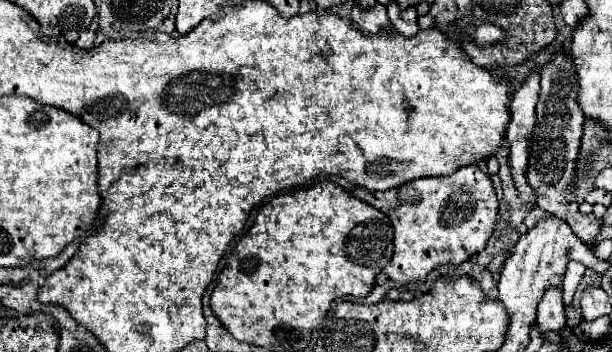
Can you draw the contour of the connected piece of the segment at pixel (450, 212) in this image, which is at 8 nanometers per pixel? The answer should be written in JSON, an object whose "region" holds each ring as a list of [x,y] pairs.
{"region":[[[478,164],[462,166],[452,176],[418,178],[414,182],[406,182],[398,188],[384,190],[384,192],[366,192],[362,188],[356,188],[352,194],[360,198],[362,202],[368,202],[370,206],[378,208],[390,218],[394,226],[394,254],[392,254],[390,264],[384,266],[384,274],[388,276],[388,280],[400,286],[426,282],[426,276],[434,268],[446,266],[446,264],[456,266],[456,264],[462,264],[464,260],[470,260],[470,256],[482,252],[488,238],[494,232],[494,222],[498,216],[498,200],[496,200],[494,186],[488,174]]]}

